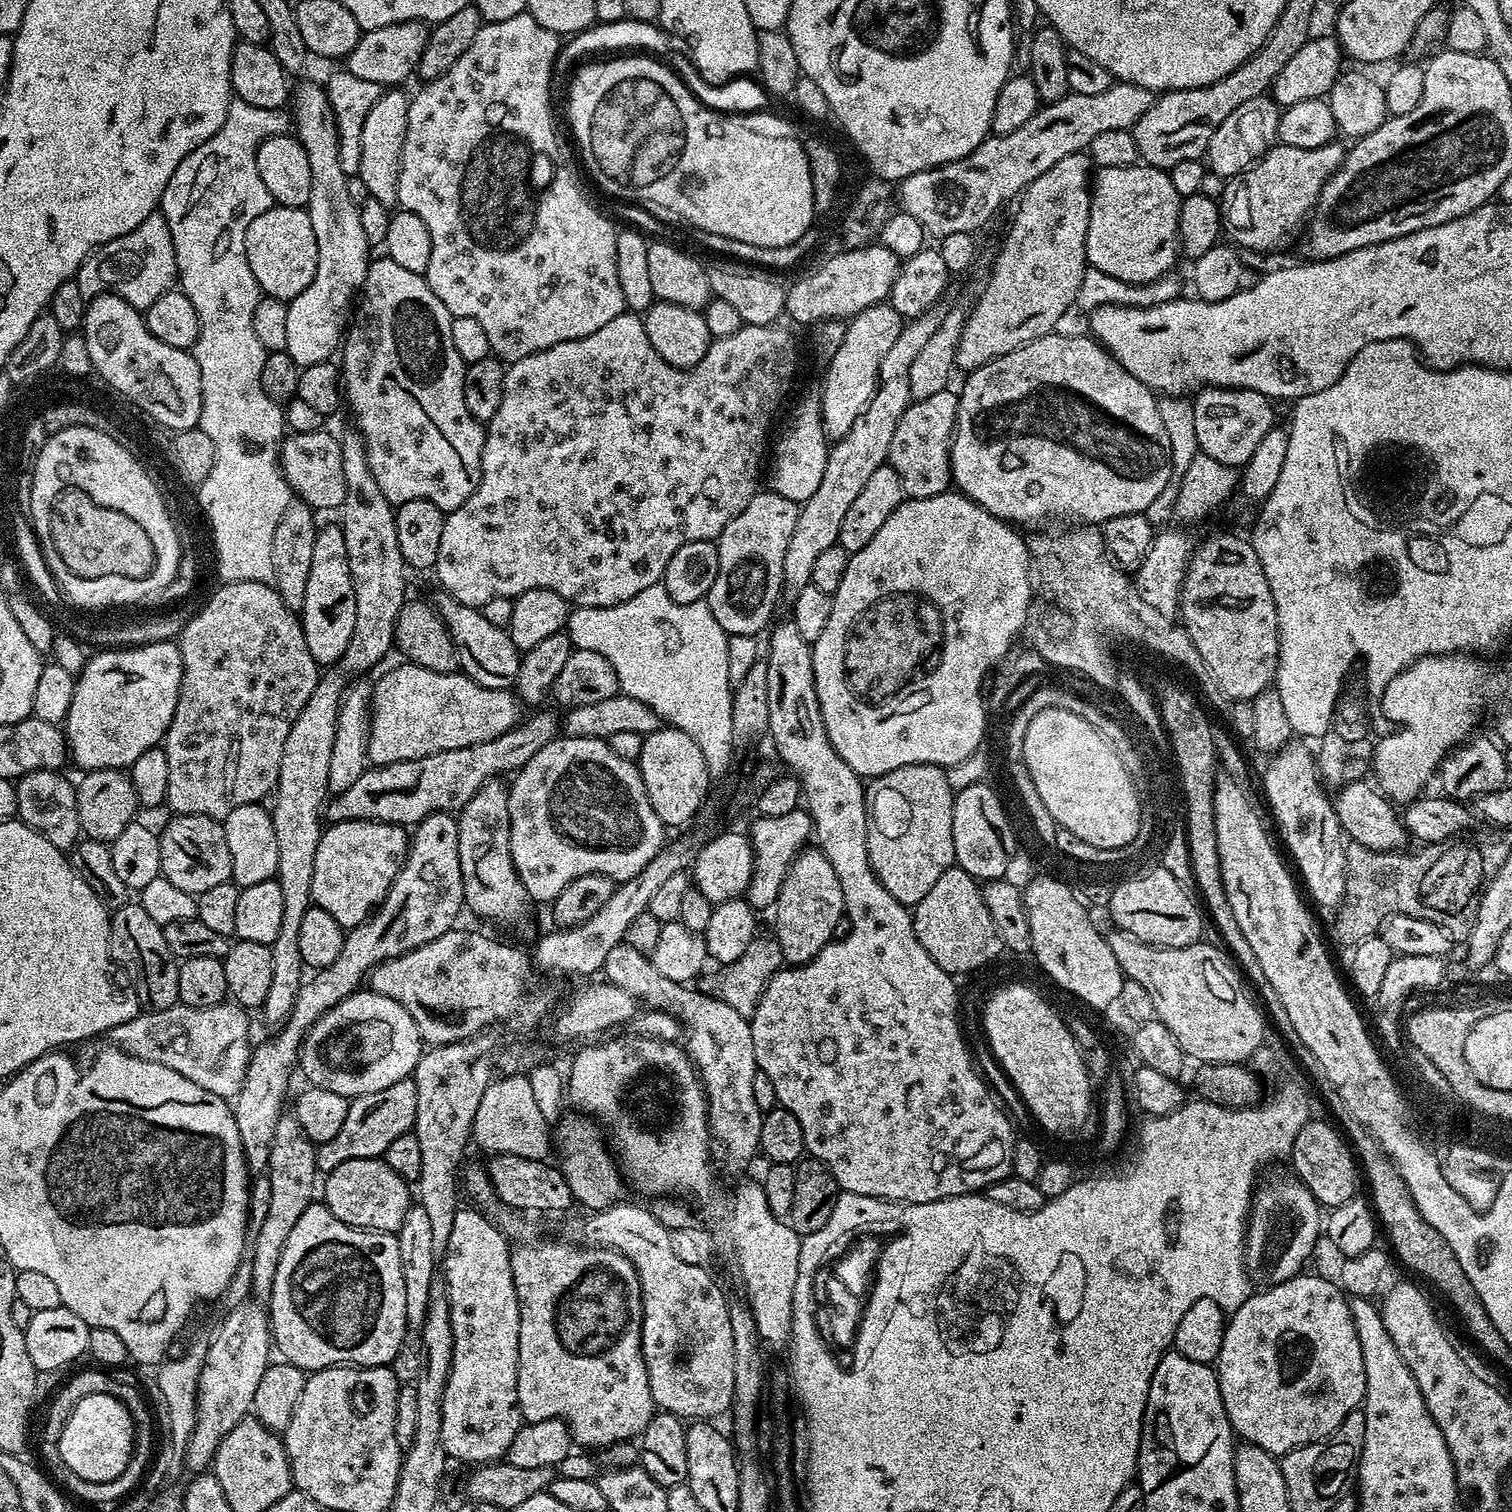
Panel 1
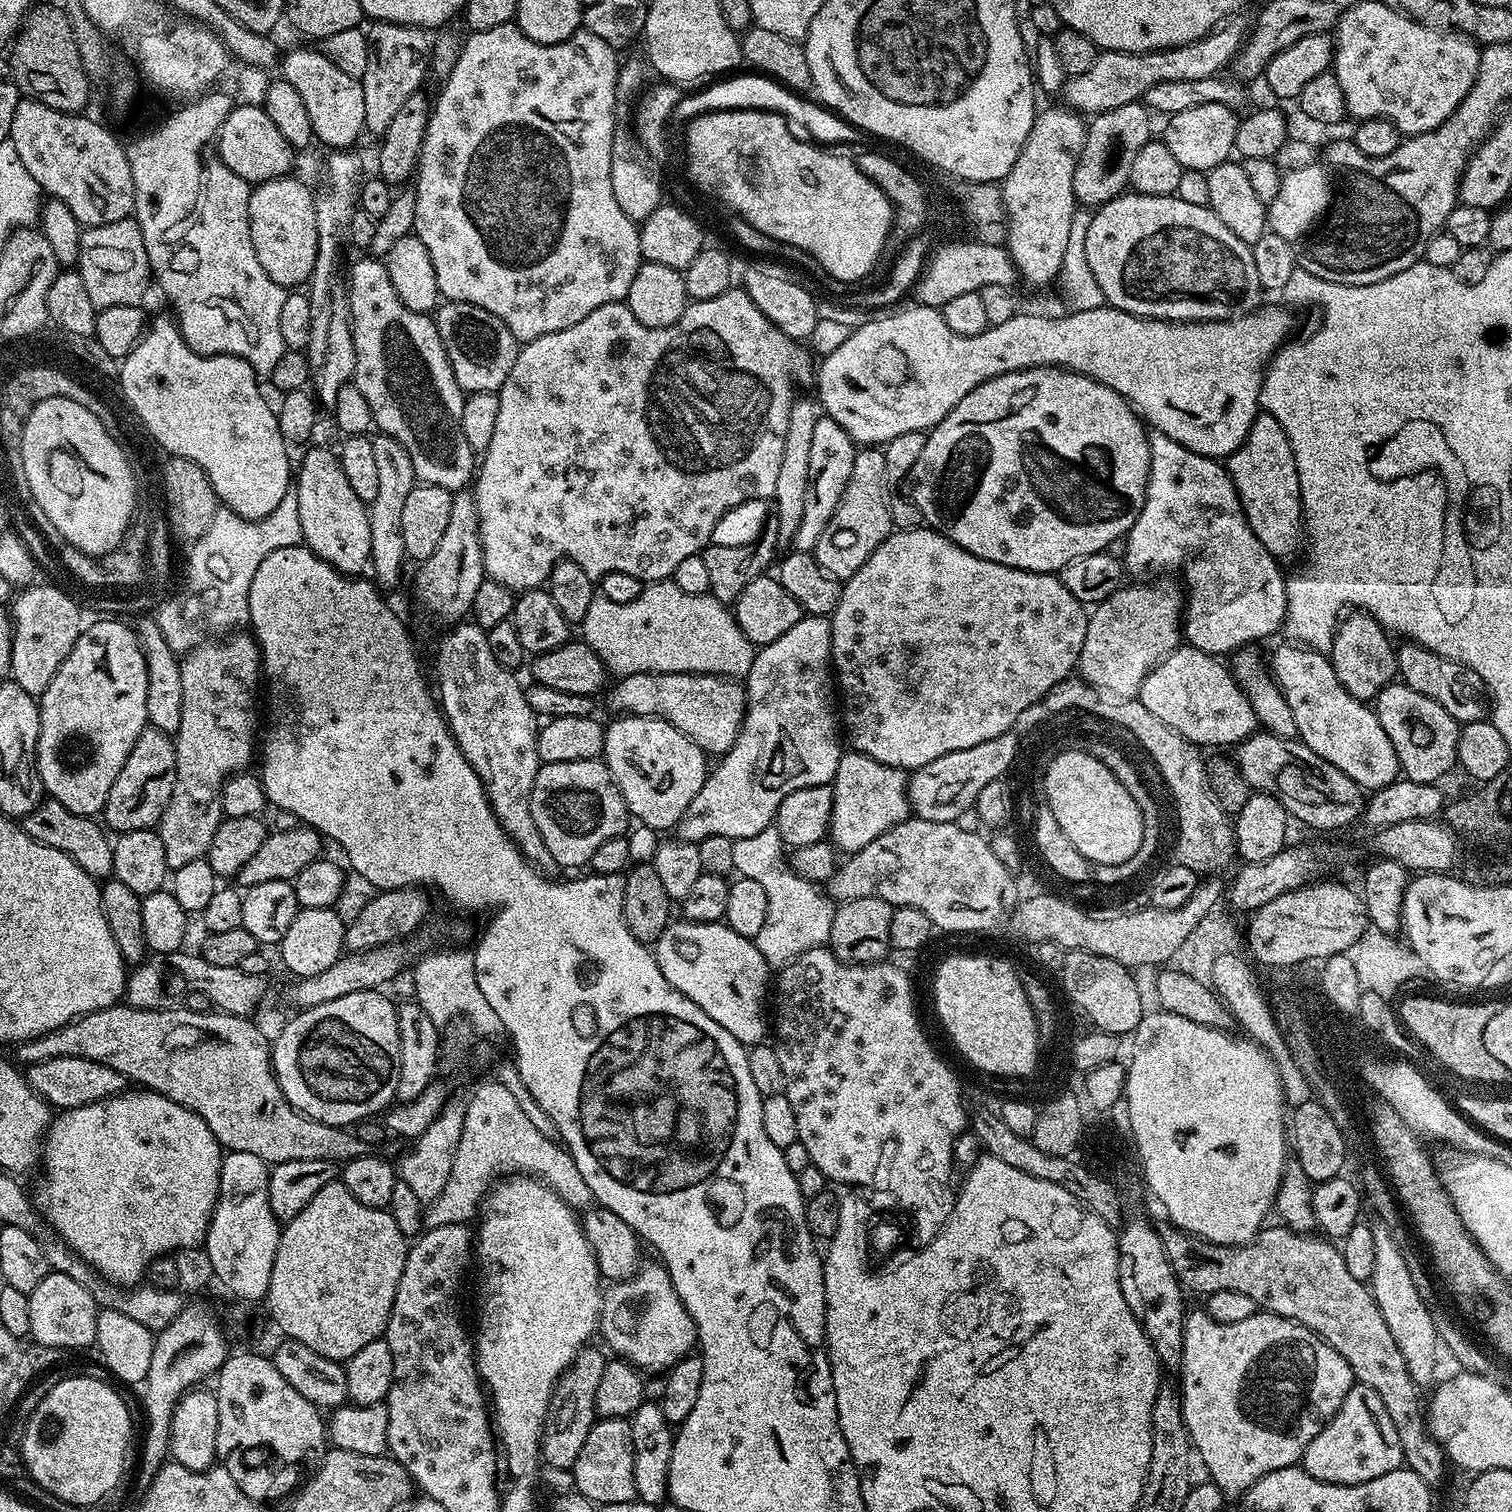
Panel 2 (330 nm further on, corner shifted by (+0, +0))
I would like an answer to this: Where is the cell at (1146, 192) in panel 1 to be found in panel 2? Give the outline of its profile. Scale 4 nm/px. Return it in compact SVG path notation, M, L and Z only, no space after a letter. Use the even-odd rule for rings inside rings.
M1129 191L1115 196L1092 212L1090 230L1086 230L1086 262L1090 262L1098 286L1102 286L1105 301L1147 320L1234 320L1255 313L1262 304L1262 287L1252 247L1237 238L1211 208L1182 202L1174 194L1143 196Z

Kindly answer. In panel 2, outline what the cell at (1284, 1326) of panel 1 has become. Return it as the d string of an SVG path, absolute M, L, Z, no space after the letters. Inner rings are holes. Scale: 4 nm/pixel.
M1257 1310L1250 1318L1243 1322L1214 1322L1207 1311L1200 1312L1189 1311L1184 1318L1184 1346L1182 1348L1182 1362L1178 1366L1178 1372L1184 1375L1184 1384L1182 1383L1182 1399L1184 1402L1184 1421L1188 1436L1192 1440L1192 1445L1198 1450L1198 1454L1204 1463L1203 1471L1208 1472L1207 1479L1211 1483L1218 1485L1221 1492L1228 1498L1239 1498L1248 1491L1254 1482L1258 1482L1266 1474L1274 1470L1291 1468L1301 1463L1306 1446L1314 1442L1314 1438L1324 1427L1334 1418L1334 1414L1342 1406L1346 1394L1354 1387L1354 1377L1352 1367L1318 1334L1314 1334L1306 1326L1302 1326L1297 1320L1282 1318L1272 1312Z

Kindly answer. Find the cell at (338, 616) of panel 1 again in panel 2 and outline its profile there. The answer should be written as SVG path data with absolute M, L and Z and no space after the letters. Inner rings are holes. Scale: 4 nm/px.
M309 447L294 476L298 498L298 522L302 522L303 543L314 555L334 566L345 576L356 576L370 564L370 522L368 505L354 494L346 474L342 474L340 457L328 448Z

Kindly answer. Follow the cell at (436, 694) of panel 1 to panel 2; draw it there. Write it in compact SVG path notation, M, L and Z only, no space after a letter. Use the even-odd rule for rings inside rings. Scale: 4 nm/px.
M639 672L619 677L615 683L606 692L608 708L612 714L653 716L664 720L674 726L674 730L686 734L686 738L690 738L694 746L698 746L712 758L719 758L730 751L738 738L740 727L744 725L745 685L727 676L711 676L709 672Z

